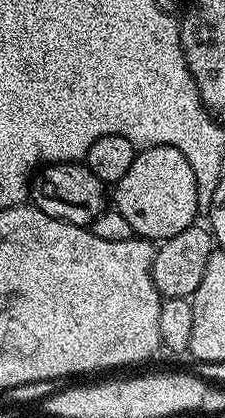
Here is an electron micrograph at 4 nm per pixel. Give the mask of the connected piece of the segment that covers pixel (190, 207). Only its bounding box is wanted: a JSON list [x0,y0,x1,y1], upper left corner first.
[114,146,198,240]

